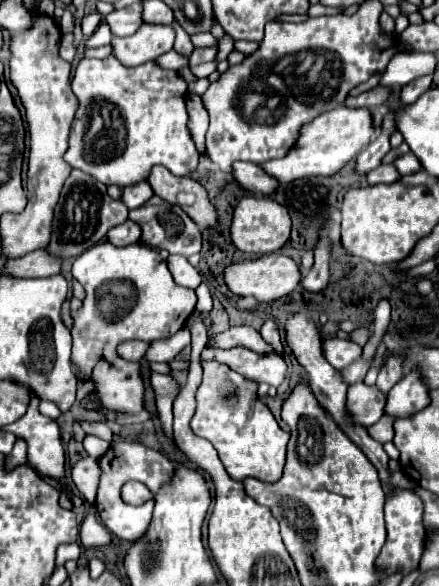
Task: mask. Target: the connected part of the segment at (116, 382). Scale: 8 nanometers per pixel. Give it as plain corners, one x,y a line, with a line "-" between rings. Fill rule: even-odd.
100,242
92,246
88,252
80,254
72,266
72,276
84,286
86,298
82,300
80,310
72,312
72,366
78,382
92,382
94,388
88,392
88,400
98,406
96,412
106,420
112,420
118,426
132,426
150,420
150,414
144,408
144,392
146,382
142,376
140,362
126,362
118,356
116,348
126,340
142,340
154,342
162,338
170,338
174,330
182,330
186,326
188,316
194,312
196,294
194,290
182,288
174,284
172,274
160,254
144,244
130,244
124,248
116,248
108,242

